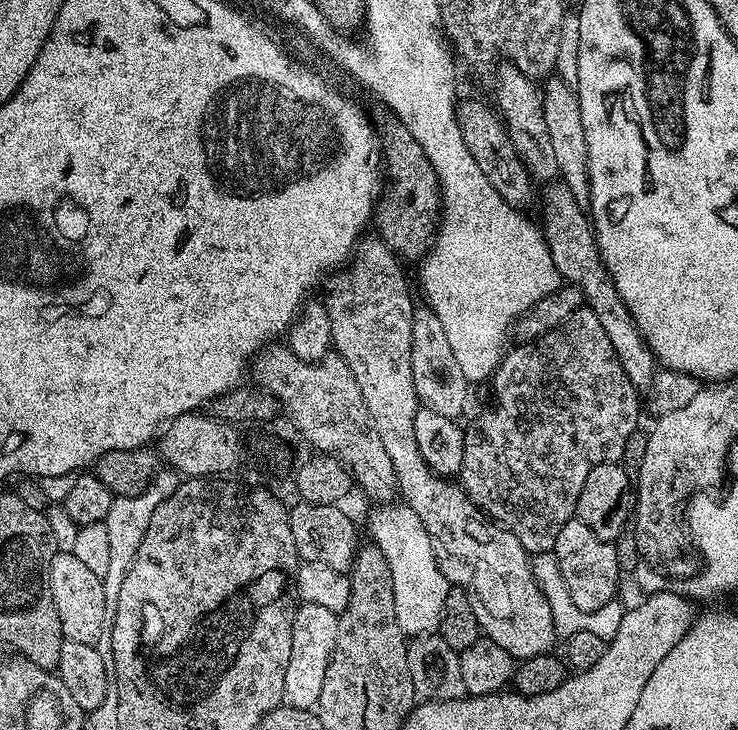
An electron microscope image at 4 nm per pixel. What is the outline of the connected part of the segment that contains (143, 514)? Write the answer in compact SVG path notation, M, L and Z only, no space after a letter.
M164 468L156 473L151 485L141 495L113 497L110 511L104 521L106 534L109 535L109 569L102 577L104 581L103 594L106 595L106 614L109 618L116 612L122 581L129 573L134 557L138 552L138 547L145 538L146 529L150 526L151 515L166 498L174 494L174 490L177 489L180 482L181 477L178 472Z

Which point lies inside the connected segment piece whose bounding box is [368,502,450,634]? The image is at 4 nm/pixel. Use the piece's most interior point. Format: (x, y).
(420, 589)

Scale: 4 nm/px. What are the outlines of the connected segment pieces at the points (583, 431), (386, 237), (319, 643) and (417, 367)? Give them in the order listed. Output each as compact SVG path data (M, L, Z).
M588 307L578 309L562 326L554 326L554 330L544 332L534 340L517 343L517 348L509 347L500 357L500 364L490 377L492 384L492 408L485 410L481 416L472 420L472 425L464 428L464 445L462 446L462 466L458 483L464 492L482 511L496 523L510 531L522 542L522 546L530 554L551 553L554 542L558 542L558 530L566 526L566 522L573 519L576 514L578 494L582 494L582 482L586 482L586 474L594 470L599 464L614 464L623 461L626 450L626 438L638 431L636 424L642 412L641 393L630 382L626 370L622 370L622 362L618 362L618 354L614 354L614 346L606 335L606 326L598 322L598 314Z
M384 114L378 120L378 144L384 148L384 164L392 179L392 189L381 195L374 205L374 228L397 257L419 261L428 252L441 217L440 179L434 174L430 160L418 146L414 134L402 126L397 116Z
M301 603L296 609L294 634L290 642L290 666L286 666L284 700L291 707L315 709L322 694L322 682L326 682L326 668L330 666L330 654L334 654L334 642L338 638L338 614L323 606Z
M428 306L417 307L412 313L412 345L410 346L410 370L414 374L414 390L417 401L430 410L438 410L446 418L456 420L464 412L468 400L469 380L458 366L449 340L446 339L438 316Z

